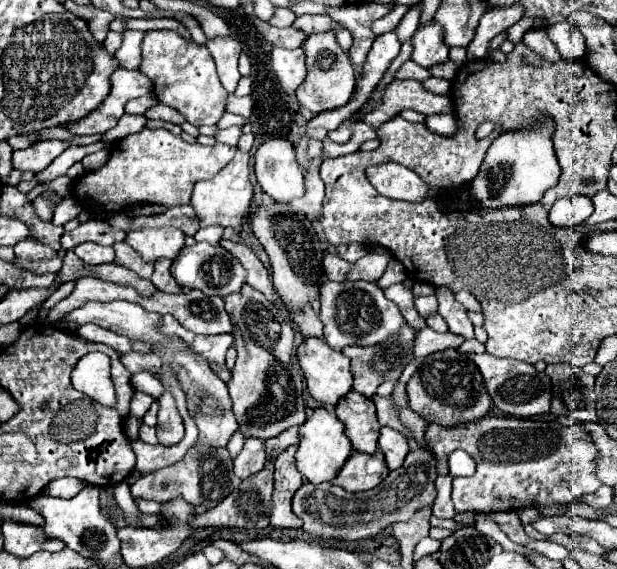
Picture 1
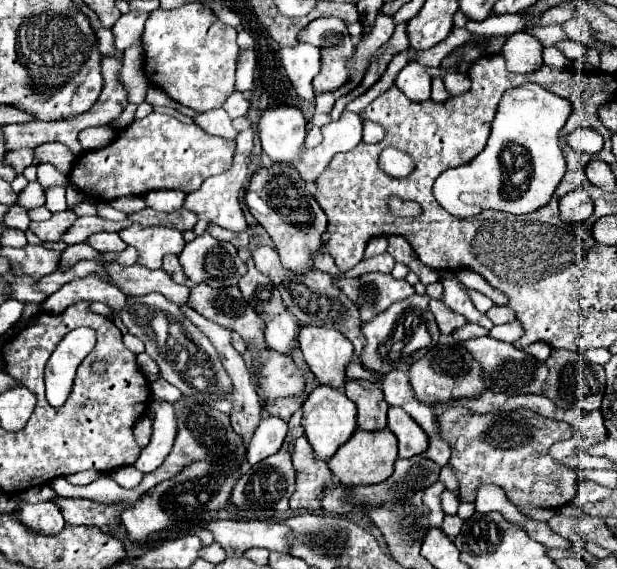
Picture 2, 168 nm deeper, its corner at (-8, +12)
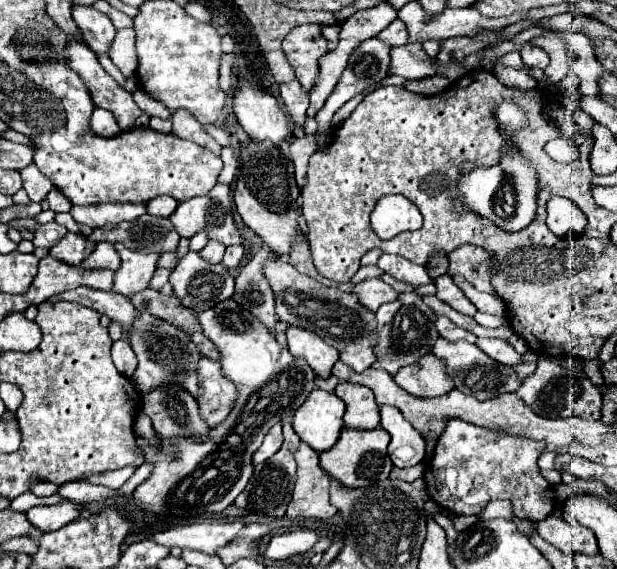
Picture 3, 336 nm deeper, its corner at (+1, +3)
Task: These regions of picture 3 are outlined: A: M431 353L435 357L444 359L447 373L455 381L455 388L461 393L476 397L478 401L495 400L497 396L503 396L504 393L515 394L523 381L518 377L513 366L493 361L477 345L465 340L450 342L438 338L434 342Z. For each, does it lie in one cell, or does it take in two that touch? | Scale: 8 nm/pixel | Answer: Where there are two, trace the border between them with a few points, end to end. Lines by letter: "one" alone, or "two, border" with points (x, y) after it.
A: one

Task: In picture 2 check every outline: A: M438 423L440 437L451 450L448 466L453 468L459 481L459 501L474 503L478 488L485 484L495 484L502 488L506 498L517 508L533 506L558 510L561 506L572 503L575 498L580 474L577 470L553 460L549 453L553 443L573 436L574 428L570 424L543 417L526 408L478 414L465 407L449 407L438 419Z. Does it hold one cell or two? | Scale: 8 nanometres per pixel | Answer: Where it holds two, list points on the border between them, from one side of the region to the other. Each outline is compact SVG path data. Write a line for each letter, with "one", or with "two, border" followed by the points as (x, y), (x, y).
A: one

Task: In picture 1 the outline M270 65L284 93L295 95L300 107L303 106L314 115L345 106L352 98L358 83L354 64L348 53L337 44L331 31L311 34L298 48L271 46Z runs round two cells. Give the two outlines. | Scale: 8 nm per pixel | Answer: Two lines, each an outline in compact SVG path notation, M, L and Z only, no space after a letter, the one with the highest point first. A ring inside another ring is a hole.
M329 32L311 34L303 41L303 49L306 56L306 78L297 87L294 95L300 107L310 110L314 115L342 108L352 98L357 87L356 68L349 59L348 53L344 52L337 44L335 35Z
M271 46L270 65L272 65L284 93L294 95L307 74L303 46L292 49Z

